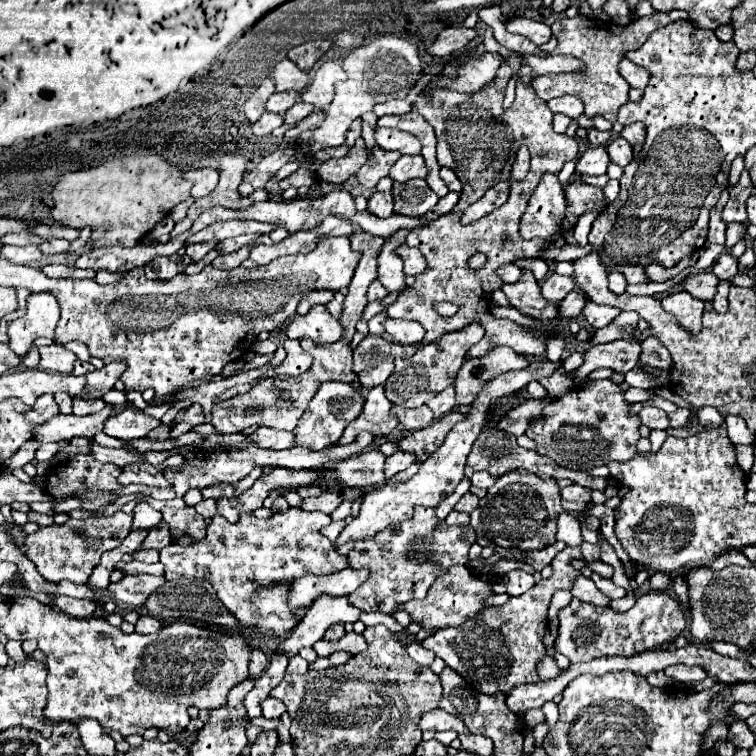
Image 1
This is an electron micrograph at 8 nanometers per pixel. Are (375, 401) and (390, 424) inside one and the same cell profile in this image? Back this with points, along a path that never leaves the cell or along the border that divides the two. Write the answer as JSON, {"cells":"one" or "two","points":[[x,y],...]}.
{"cells":"one","points":[[381,408]]}

